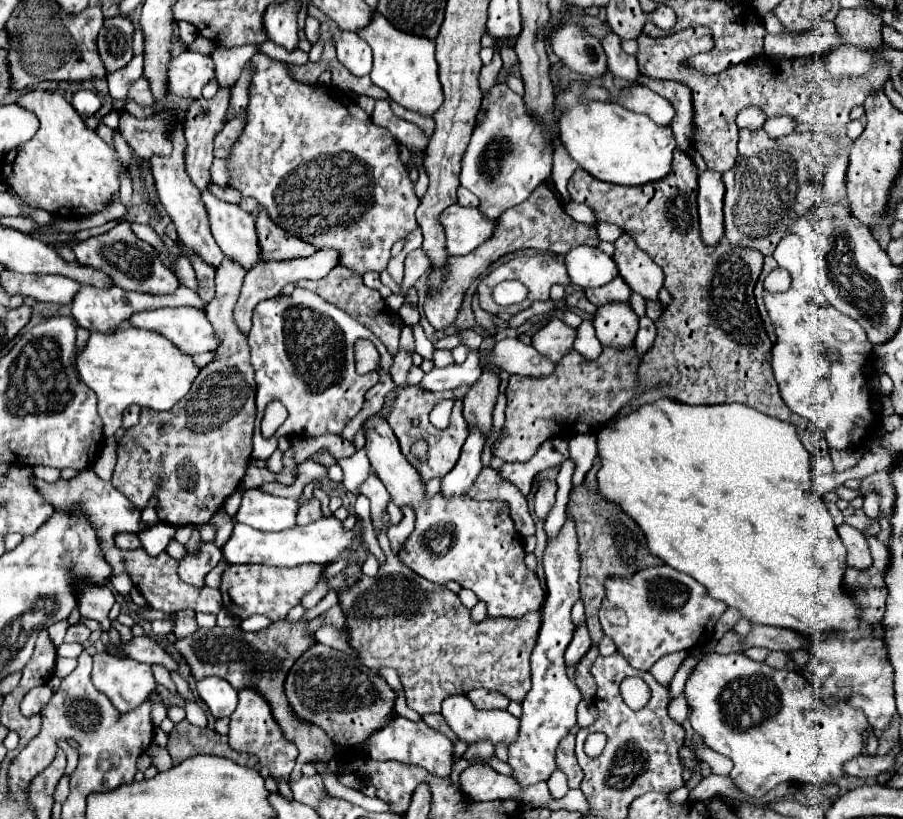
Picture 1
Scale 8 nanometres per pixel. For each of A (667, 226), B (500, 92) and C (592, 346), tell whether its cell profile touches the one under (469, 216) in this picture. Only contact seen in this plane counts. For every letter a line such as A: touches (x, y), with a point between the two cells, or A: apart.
A: apart
B: touches (485, 215)
C: apart

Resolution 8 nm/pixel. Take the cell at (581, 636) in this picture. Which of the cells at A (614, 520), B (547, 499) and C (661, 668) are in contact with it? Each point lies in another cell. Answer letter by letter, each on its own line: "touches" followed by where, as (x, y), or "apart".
A: touches (588, 634)
B: apart
C: apart

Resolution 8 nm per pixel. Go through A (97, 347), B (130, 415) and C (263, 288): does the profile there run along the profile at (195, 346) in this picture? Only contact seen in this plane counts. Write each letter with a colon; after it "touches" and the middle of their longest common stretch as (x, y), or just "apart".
A: touches (162, 336)
B: apart
C: apart

